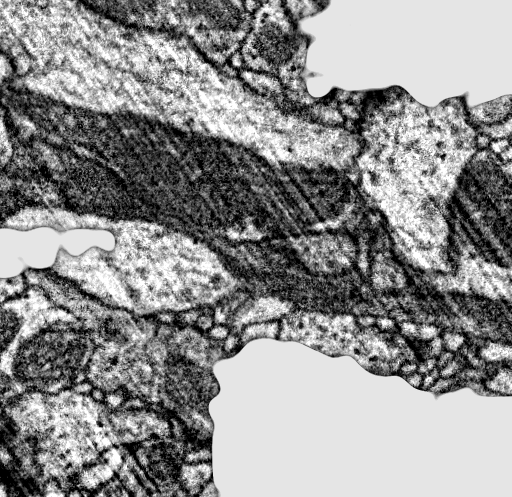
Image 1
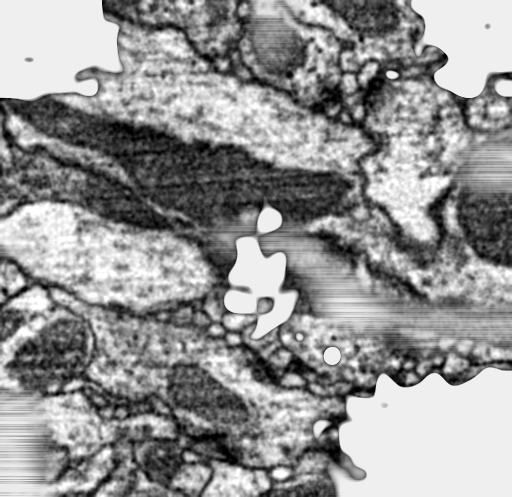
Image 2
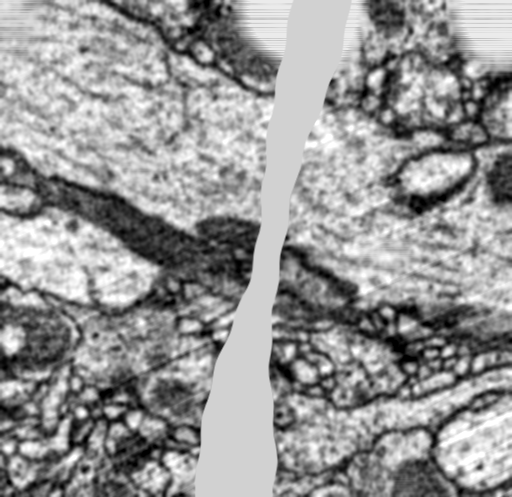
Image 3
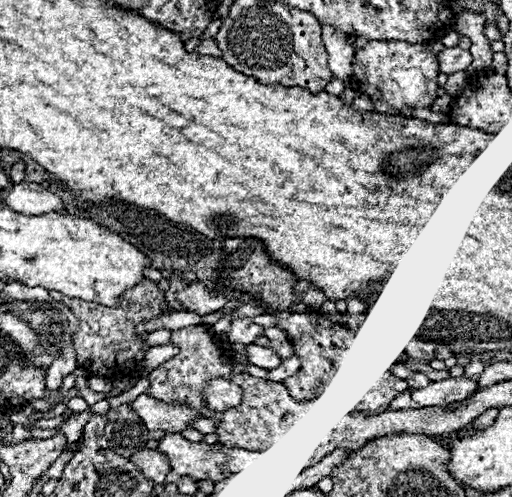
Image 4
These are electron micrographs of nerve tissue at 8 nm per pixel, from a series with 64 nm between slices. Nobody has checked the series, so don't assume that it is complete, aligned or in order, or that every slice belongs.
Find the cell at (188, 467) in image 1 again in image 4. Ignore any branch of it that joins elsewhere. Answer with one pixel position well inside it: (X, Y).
(152, 462)

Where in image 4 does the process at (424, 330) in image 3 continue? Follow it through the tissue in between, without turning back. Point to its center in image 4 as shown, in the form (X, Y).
(418, 351)

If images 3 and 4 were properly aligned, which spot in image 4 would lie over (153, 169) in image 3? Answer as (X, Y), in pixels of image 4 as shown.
(154, 162)

